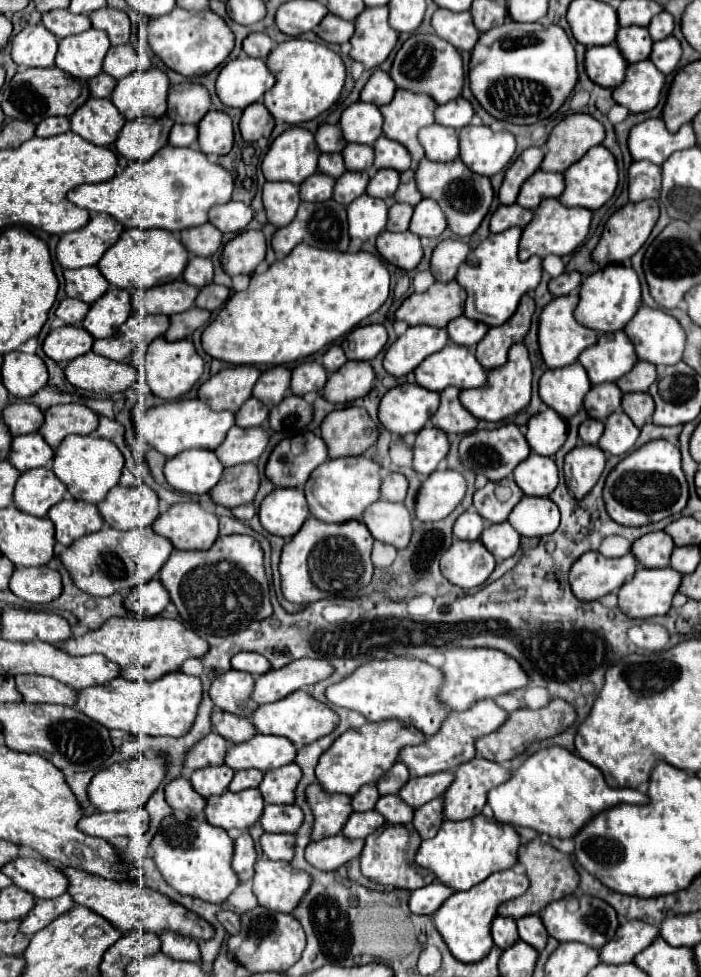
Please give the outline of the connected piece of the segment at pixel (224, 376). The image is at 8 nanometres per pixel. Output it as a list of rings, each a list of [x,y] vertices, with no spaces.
[[[255,366],[223,368],[199,386],[197,396],[215,410],[229,410],[235,414],[243,402],[251,398],[251,390],[259,380],[259,374],[261,370]]]

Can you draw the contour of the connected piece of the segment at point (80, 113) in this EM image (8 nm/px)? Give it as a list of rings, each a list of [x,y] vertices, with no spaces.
[[[89,98],[71,116],[71,130],[99,146],[113,144],[123,124],[123,114],[107,98]]]

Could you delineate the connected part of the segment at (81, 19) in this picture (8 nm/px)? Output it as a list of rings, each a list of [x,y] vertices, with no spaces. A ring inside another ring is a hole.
[[[53,10],[53,12],[45,12],[43,20],[45,28],[49,32],[53,32],[59,40],[65,36],[73,36],[73,34],[81,34],[85,30],[91,28],[91,20],[89,16],[83,14],[71,14],[69,10]]]

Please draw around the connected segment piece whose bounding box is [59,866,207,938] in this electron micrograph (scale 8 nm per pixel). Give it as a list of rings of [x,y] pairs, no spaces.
[[[63,866],[59,870],[69,880],[67,892],[73,896],[73,900],[77,904],[83,904],[89,910],[97,912],[99,916],[107,918],[121,932],[143,930],[143,932],[159,934],[163,928],[167,928],[167,930],[173,930],[177,934],[189,936],[189,938],[199,938],[199,924],[207,924],[203,918],[189,912],[181,904],[171,902],[167,896],[153,892],[151,888],[141,886],[139,882],[131,882],[131,880],[115,882],[115,880],[99,878],[97,874],[87,874],[83,870],[73,870],[73,868],[63,868]]]

